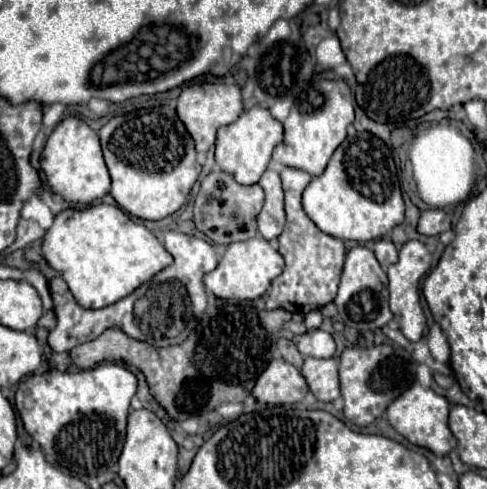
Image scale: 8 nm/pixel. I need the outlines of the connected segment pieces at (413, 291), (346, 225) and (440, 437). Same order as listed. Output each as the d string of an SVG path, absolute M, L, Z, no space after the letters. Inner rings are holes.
M407 241L399 251L399 261L387 269L391 313L395 315L399 329L409 341L419 341L427 327L423 307L419 303L419 279L429 271L429 267L431 267L431 253L427 251L427 247L421 241Z
M349 127L347 139L331 155L325 173L313 177L305 187L303 209L323 233L345 241L367 243L401 225L405 203L387 145L367 131L359 133Z
M413 383L399 399L395 399L395 403L391 403L391 407L387 407L385 413L387 413L391 427L399 435L403 435L409 443L413 443L417 447L425 447L425 449L433 451L437 457L445 457L445 455L449 455L451 449L457 447L457 439L453 437L453 433L449 431L449 425L447 425L449 403L445 397L437 395L433 389L425 389L419 383Z

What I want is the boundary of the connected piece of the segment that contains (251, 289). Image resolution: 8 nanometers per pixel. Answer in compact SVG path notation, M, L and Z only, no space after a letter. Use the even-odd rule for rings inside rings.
M249 239L249 241L239 241L239 243L227 245L217 269L207 273L203 277L203 283L215 297L253 301L253 299L259 299L265 295L271 281L281 271L283 271L283 257L279 255L279 251L275 251L269 245L269 241L265 241L265 239Z

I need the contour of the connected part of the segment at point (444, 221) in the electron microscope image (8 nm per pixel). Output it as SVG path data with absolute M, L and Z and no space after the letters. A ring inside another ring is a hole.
M427 209L421 211L421 219L417 231L423 235L441 235L443 231L451 229L451 219L445 215L443 209Z

